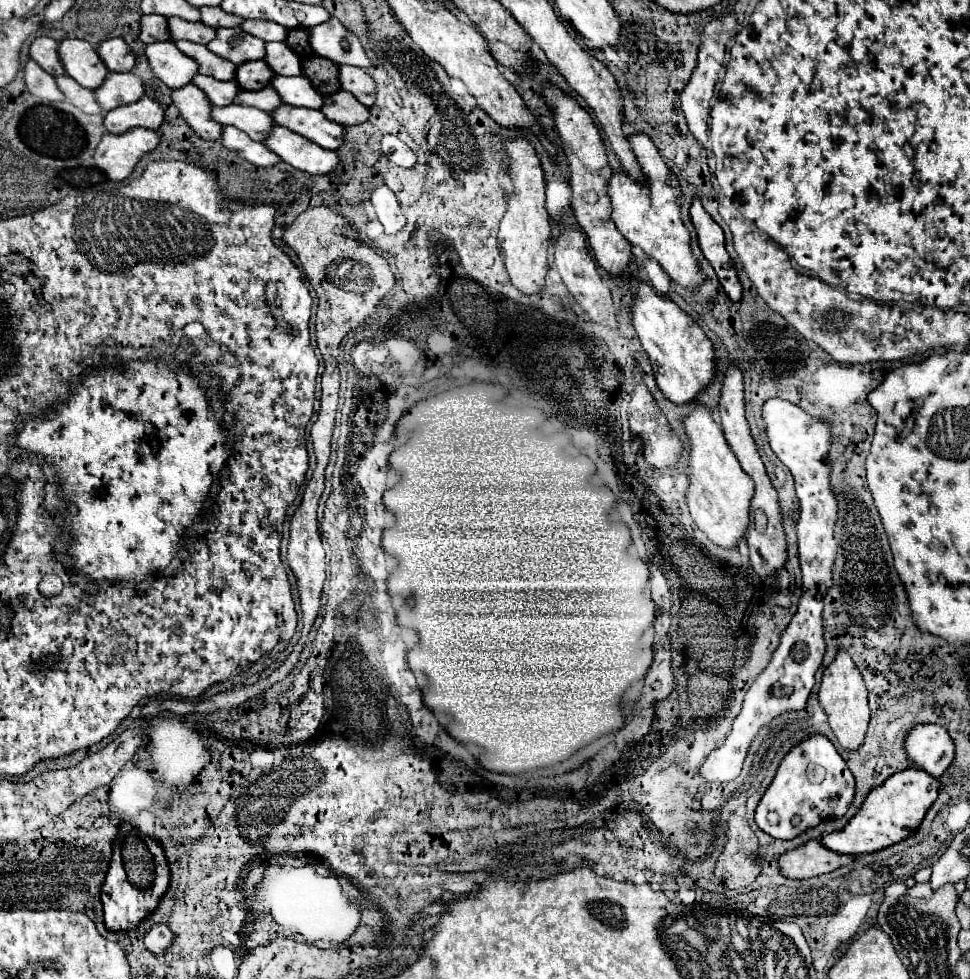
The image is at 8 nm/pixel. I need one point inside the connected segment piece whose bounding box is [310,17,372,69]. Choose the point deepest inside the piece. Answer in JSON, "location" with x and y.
{"location":[332,40]}

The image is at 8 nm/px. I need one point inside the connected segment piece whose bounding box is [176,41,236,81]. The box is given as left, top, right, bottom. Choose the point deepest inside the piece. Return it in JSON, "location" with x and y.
{"location":[210,64]}

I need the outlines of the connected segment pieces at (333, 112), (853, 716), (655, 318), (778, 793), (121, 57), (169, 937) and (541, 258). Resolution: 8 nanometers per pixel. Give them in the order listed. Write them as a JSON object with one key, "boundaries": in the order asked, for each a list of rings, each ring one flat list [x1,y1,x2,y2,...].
{"boundaries":[[[338,91,330,97,326,97,322,111,328,119,332,119,344,127,364,123,370,117,370,109,366,105,358,103,358,99,354,99,354,95,350,95,348,91]],[[838,651,834,663,828,669,824,669,818,699,820,699,822,709,828,715,830,729,834,731,838,743,846,751,856,751,864,741,864,735,870,723,870,709,868,709,868,691,864,687,862,675,846,651]],[[638,283,638,295,634,299,632,323,642,341,644,351,650,357,656,383,664,397,676,405,686,405,694,401,716,375,714,345,706,337,704,329,684,313,674,301,660,297,646,283]],[[814,735,796,745,780,763,758,809,758,827,776,839,794,839,826,819,840,819,854,797,854,777,836,747,824,735]],[[118,37,104,41,98,47,98,53,110,71,118,71,118,73,132,71,134,63,136,63,136,55,134,55,134,51,130,51,130,45,126,45,126,41,118,39]],[[154,925,154,927,146,933,146,937,144,937,146,947,148,947,152,953,156,953,156,955,166,955,166,953,168,953,168,947,172,945,172,941,174,941,174,935,172,935,172,931,168,929,168,925]],[[516,137,516,139,504,141,504,149,510,159,510,179,516,187,516,195,508,197,508,209,500,223,498,245,500,245,512,285,526,295,534,295,544,289,544,279,548,273,550,231,552,231,550,217,546,213,544,173,542,173,534,147,526,139]]]}

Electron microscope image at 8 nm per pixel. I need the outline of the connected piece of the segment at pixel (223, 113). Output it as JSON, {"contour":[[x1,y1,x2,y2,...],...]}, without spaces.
{"contour":[[244,105,214,107,212,117,222,125,238,127,240,131,248,133,254,141,264,141,266,135,270,135,270,127,276,125,274,119,270,119,270,113,260,111,256,107,244,107]]}

